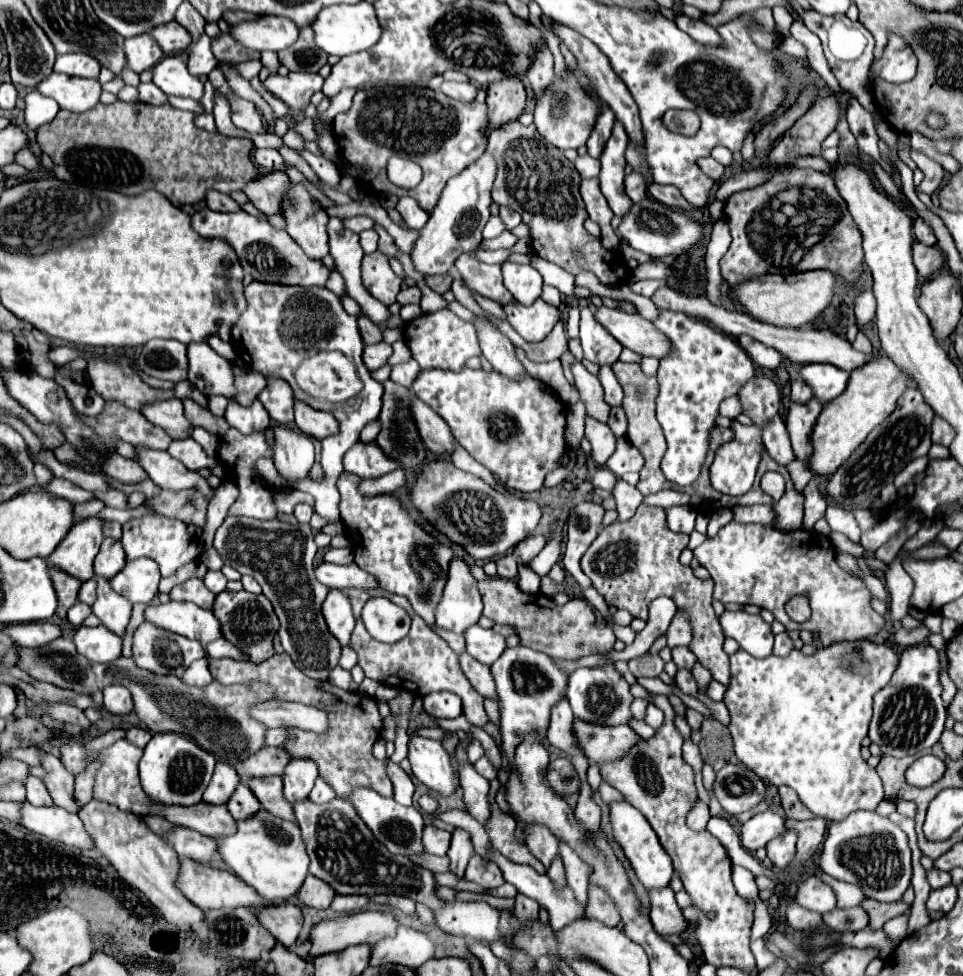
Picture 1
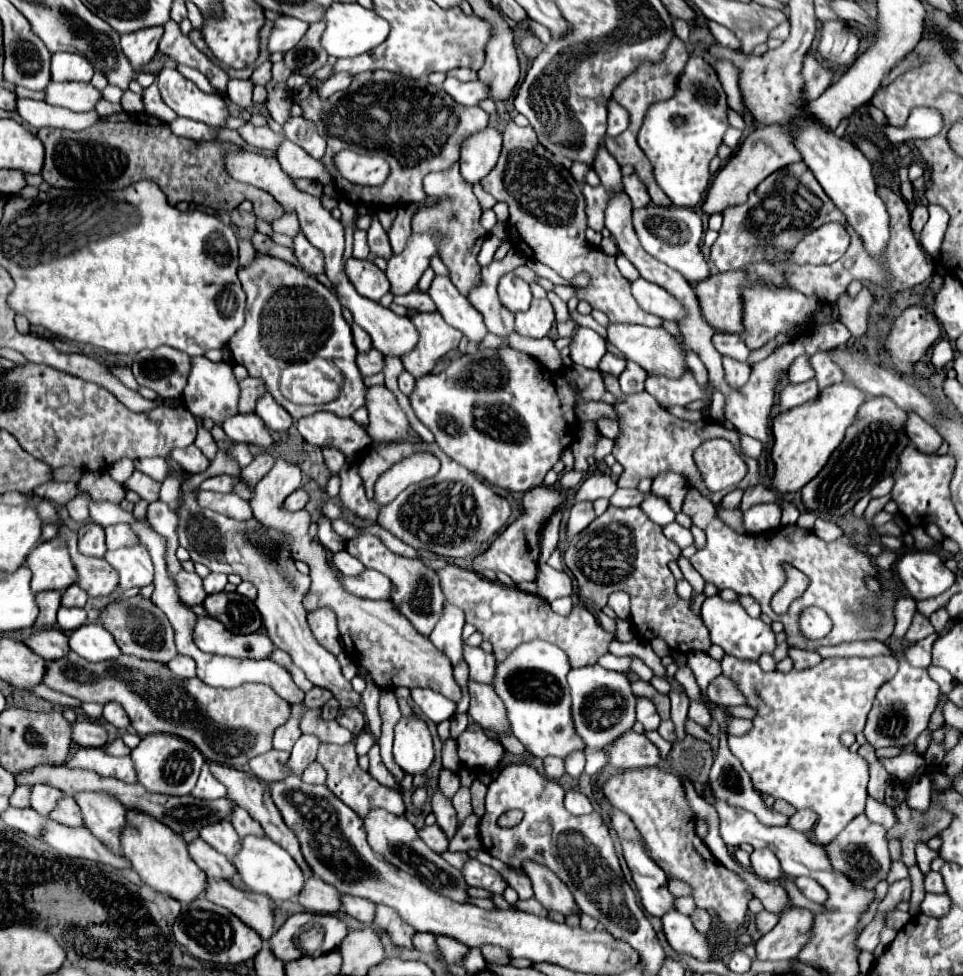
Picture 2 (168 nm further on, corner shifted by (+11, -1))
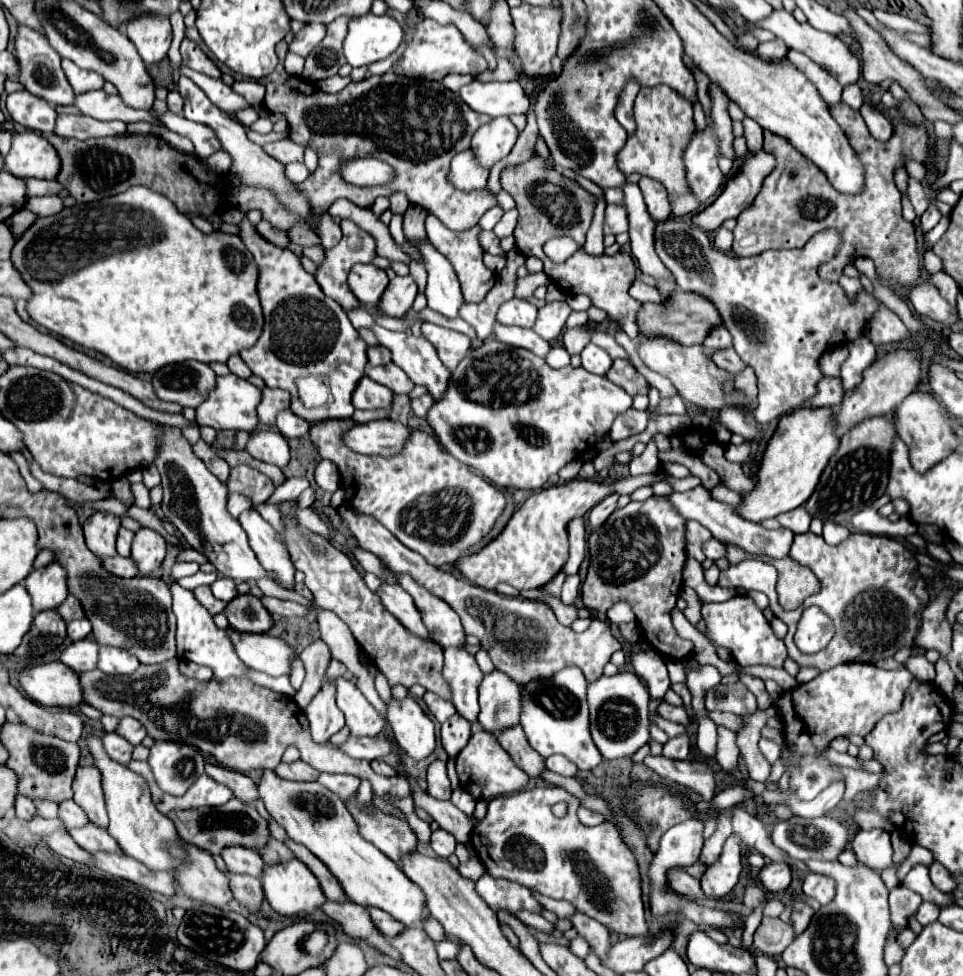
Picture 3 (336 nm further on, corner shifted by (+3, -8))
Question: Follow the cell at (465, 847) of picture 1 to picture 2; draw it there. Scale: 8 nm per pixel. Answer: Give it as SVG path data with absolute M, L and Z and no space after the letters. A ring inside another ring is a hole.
M437 787L435 791L431 791L431 807L433 807L433 813L437 817L437 825L441 829L445 829L447 837L451 839L455 835L455 809L451 805L451 799L445 797L441 793L441 789Z

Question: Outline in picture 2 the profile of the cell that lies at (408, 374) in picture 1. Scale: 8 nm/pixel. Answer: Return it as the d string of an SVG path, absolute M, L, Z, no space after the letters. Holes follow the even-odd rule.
M403 371L403 373L399 375L399 389L401 389L401 393L409 397L409 395L413 393L413 385L415 385L413 375L411 375L411 373L407 373L407 371Z

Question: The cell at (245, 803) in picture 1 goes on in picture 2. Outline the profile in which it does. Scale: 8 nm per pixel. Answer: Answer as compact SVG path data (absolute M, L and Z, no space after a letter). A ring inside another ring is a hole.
M235 807L233 815L231 815L231 823L233 823L233 827L235 827L239 837L249 837L249 835L259 837L259 835L265 835L261 825L255 819L251 819L249 813L245 809L241 809L241 807Z

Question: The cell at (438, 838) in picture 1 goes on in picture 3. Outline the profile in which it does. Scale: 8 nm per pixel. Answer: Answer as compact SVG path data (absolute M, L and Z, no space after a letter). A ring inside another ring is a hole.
M439 828L439 830L435 830L435 832L431 834L431 848L433 848L433 852L435 852L439 858L451 856L453 850L455 850L455 844L457 844L457 840L453 838L453 834L449 834L449 832L443 830L443 828Z

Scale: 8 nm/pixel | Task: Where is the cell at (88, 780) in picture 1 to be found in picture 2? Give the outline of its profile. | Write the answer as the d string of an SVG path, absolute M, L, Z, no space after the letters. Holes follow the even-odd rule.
M115 739L115 741L111 741L109 745L105 745L105 751L107 751L109 755L129 755L129 753L131 753L131 749L129 749L121 739Z

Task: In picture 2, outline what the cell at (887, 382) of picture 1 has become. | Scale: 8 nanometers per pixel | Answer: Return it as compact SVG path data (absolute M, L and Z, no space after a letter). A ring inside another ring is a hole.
M843 381L833 387L827 387L823 393L819 393L817 399L775 415L771 425L773 431L771 459L775 465L775 473L771 479L773 491L777 491L779 495L795 493L801 491L813 479L827 463L833 449L841 443L845 429L853 423L853 417L857 415L865 399L867 395L861 389Z

